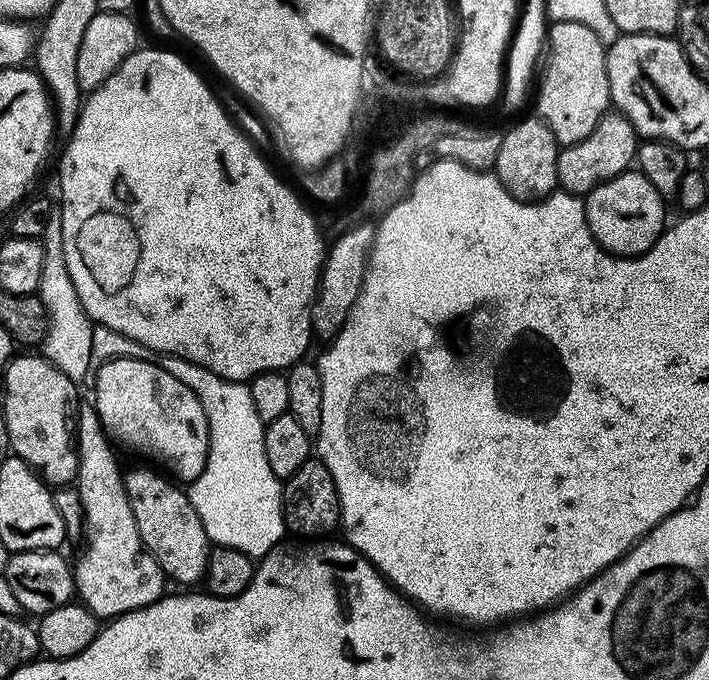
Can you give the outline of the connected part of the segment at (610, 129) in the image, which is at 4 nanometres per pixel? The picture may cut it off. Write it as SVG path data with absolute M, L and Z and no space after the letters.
M609 111L600 119L598 126L594 126L594 130L590 130L590 134L582 138L582 142L560 148L557 185L573 196L583 197L599 184L605 184L620 173L629 171L633 167L637 147L638 137L632 123L619 112Z

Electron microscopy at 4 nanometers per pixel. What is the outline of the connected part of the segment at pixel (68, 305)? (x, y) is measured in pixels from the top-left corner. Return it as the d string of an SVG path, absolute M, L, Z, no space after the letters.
M59 207L50 210L50 222L42 237L44 245L44 277L40 280L38 295L48 310L48 334L42 345L42 355L58 366L66 378L83 382L93 371L90 366L90 346L94 346L94 321L82 306L68 276L68 267L62 246L62 214Z

